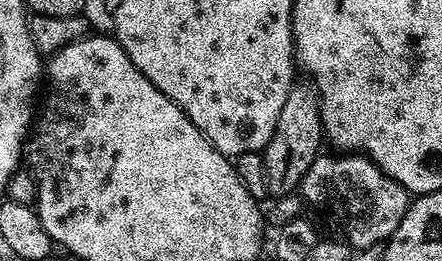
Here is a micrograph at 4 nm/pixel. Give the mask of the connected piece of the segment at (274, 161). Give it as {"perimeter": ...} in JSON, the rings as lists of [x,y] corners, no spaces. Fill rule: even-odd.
{"perimeter":[[[295,83],[290,86],[288,99],[284,99],[284,108],[280,110],[280,119],[276,119],[276,131],[272,131],[272,139],[268,139],[262,153],[271,198],[295,192],[301,186],[304,175],[308,175],[308,167],[312,167],[312,163],[324,149],[324,122],[318,102],[318,90],[313,84],[305,84]]]}

